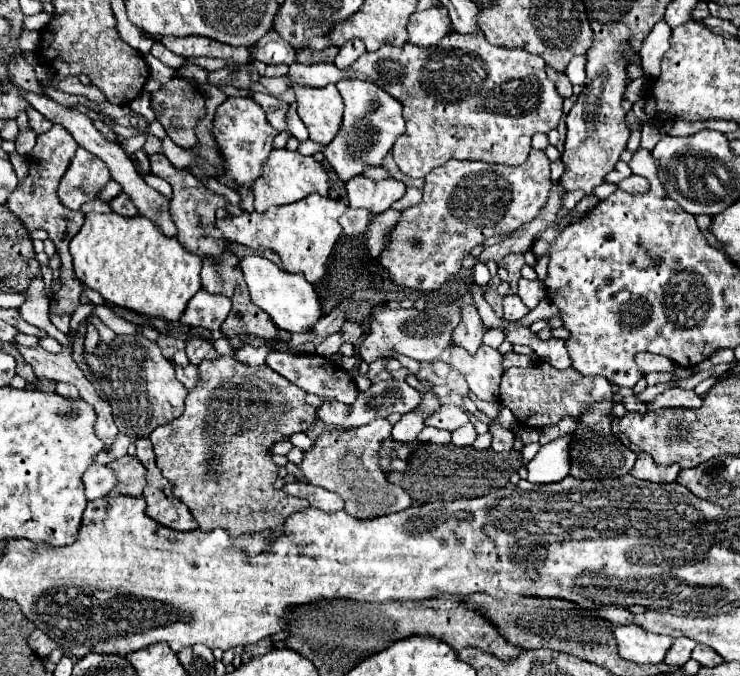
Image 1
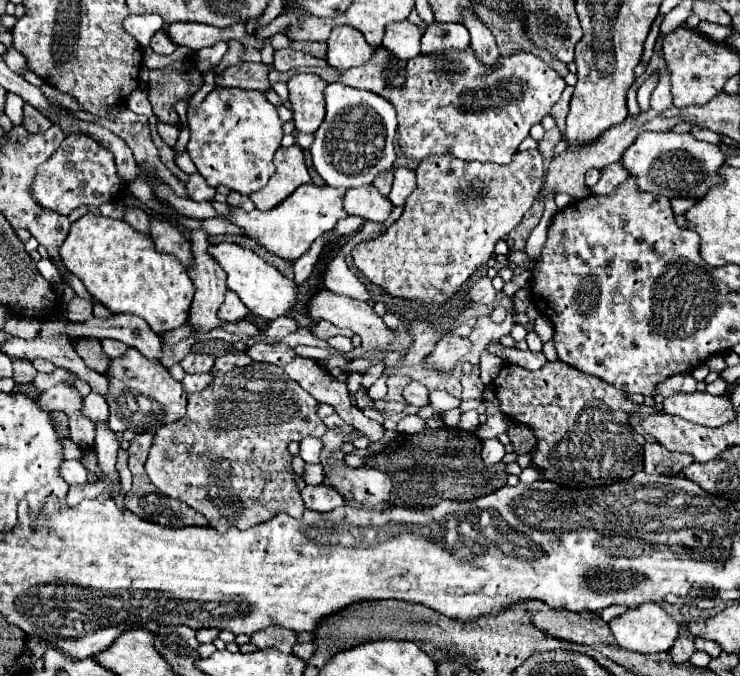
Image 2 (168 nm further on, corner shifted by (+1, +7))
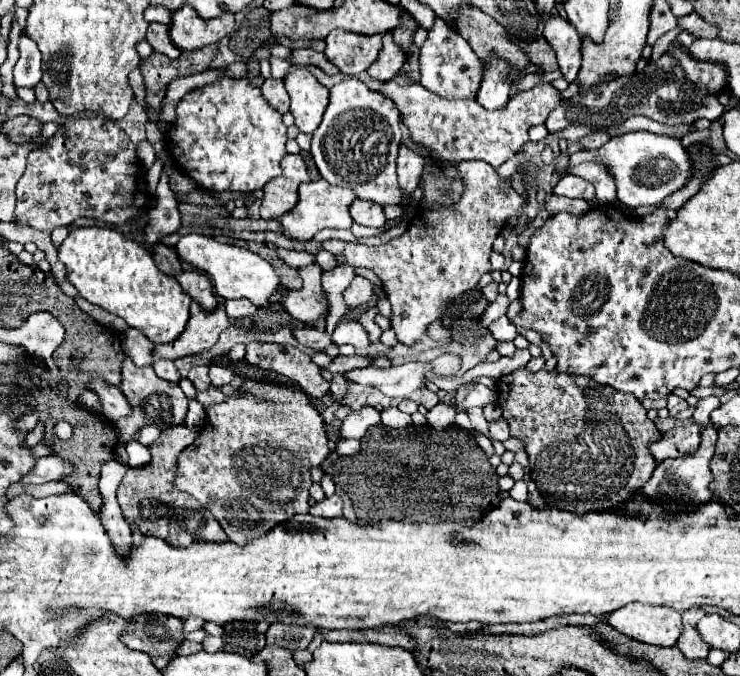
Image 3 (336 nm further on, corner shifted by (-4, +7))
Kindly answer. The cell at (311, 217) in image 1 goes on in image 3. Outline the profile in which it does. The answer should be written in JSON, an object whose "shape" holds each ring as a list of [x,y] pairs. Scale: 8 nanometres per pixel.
{"shape":[[[318,179],[318,181],[310,181],[310,183],[302,183],[300,185],[300,201],[296,203],[296,207],[280,217],[280,225],[298,241],[308,241],[312,239],[318,231],[326,229],[326,227],[334,227],[334,229],[350,229],[352,225],[352,217],[348,213],[350,203],[356,199],[356,193],[348,187],[332,187],[328,181]]]}

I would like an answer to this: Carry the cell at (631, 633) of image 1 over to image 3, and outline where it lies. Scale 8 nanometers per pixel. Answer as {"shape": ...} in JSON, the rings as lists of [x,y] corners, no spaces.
{"shape":[[[630,603],[612,611],[608,625],[630,639],[658,647],[674,647],[682,633],[682,617],[678,611],[642,603]]]}

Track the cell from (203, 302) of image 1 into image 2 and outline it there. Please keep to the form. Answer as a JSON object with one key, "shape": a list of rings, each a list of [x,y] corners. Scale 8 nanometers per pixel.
{"shape":[[[227,291],[225,301],[223,301],[221,309],[217,311],[221,321],[237,321],[237,319],[247,317],[247,313],[249,313],[249,309],[241,303],[241,299],[233,291]]]}

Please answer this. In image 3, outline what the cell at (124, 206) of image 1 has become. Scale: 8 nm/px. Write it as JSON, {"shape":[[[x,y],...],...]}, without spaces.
{"shape":[[[162,243],[154,247],[154,261],[156,261],[156,265],[158,265],[158,269],[160,269],[162,273],[166,273],[166,275],[170,275],[170,277],[174,277],[174,279],[176,279],[176,275],[182,273],[182,269],[184,269],[184,267],[180,265],[174,249],[168,249],[168,247],[162,245]]]}

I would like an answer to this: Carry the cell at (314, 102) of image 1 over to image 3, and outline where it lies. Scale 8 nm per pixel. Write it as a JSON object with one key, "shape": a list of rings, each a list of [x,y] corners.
{"shape":[[[294,69],[284,79],[286,91],[292,99],[292,115],[294,125],[302,133],[312,133],[326,111],[328,105],[328,89],[318,83],[318,79],[306,69]]]}

